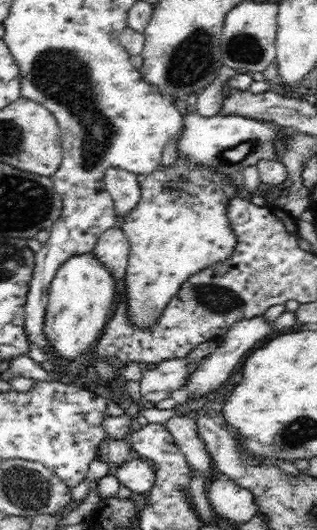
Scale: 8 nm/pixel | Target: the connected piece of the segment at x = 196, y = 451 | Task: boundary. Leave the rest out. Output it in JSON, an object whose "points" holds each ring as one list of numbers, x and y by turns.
{"points":[[179,413,164,422,164,426,173,436,175,443,185,454,186,460,201,473,209,470,211,467,210,453,205,450,203,440,195,432,196,423,188,414]]}

